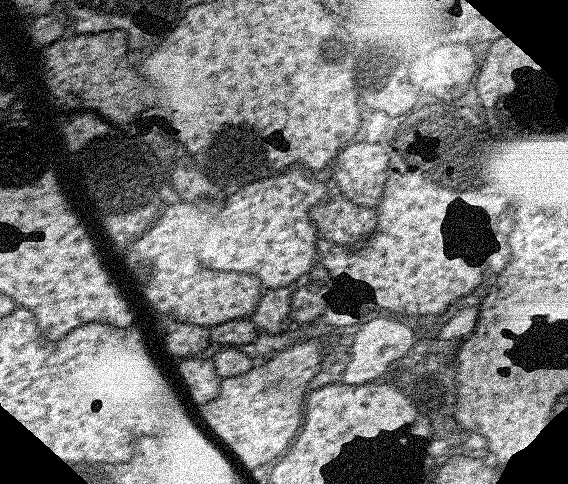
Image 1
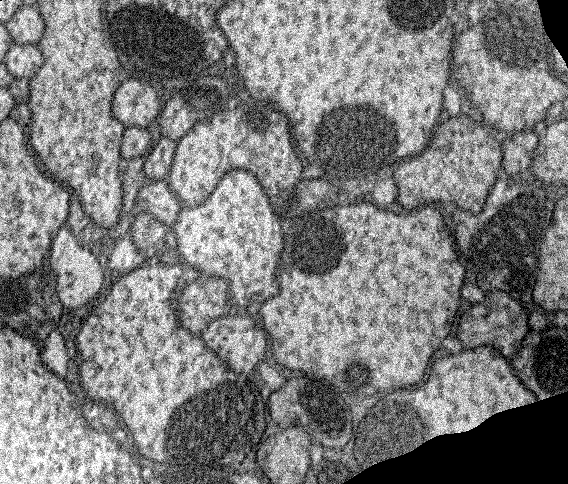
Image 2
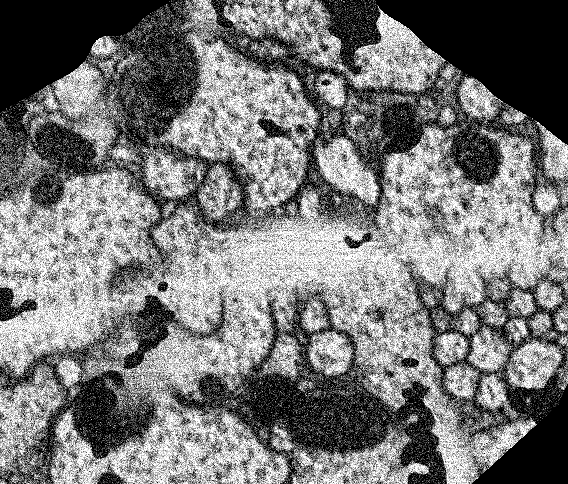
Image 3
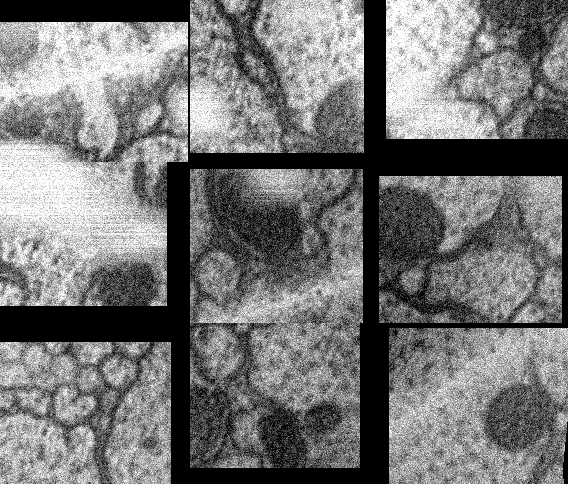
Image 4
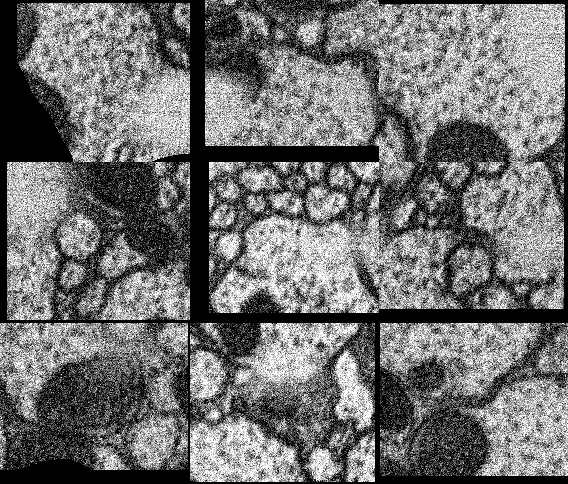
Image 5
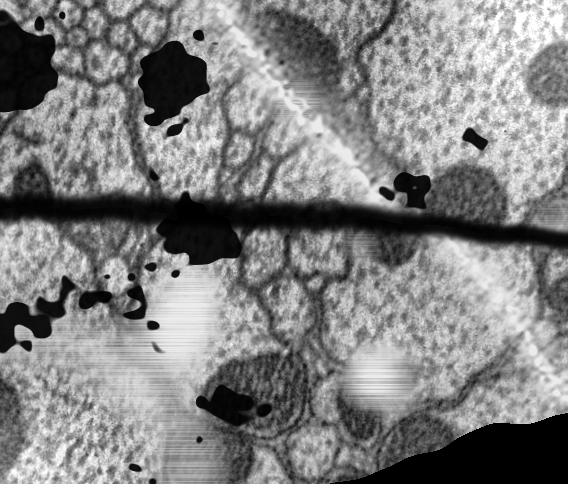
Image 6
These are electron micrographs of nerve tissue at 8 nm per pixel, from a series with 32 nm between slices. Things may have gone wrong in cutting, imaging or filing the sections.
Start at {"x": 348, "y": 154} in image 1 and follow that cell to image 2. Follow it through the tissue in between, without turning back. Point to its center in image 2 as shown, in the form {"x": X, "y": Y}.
{"x": 239, "y": 343}

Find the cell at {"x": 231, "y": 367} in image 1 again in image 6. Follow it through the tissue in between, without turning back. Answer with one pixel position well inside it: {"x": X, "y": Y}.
{"x": 239, "y": 149}

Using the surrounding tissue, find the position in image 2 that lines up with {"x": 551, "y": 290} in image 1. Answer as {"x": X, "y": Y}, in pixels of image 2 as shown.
{"x": 41, "y": 446}

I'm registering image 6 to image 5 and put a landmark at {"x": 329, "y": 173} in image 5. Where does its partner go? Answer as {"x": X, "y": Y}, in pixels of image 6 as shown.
{"x": 110, "y": 29}

